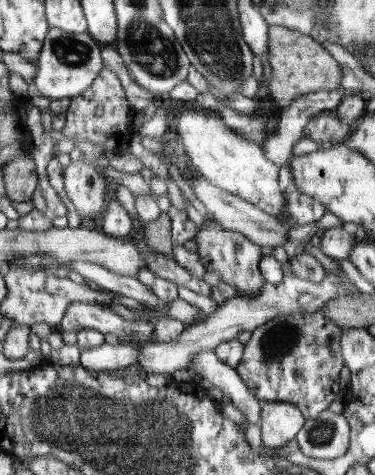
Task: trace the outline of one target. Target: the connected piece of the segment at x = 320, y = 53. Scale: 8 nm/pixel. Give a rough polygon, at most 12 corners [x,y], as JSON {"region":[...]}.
{"region":[[269,26],[270,83],[283,109],[341,85],[341,67],[311,35]]}

